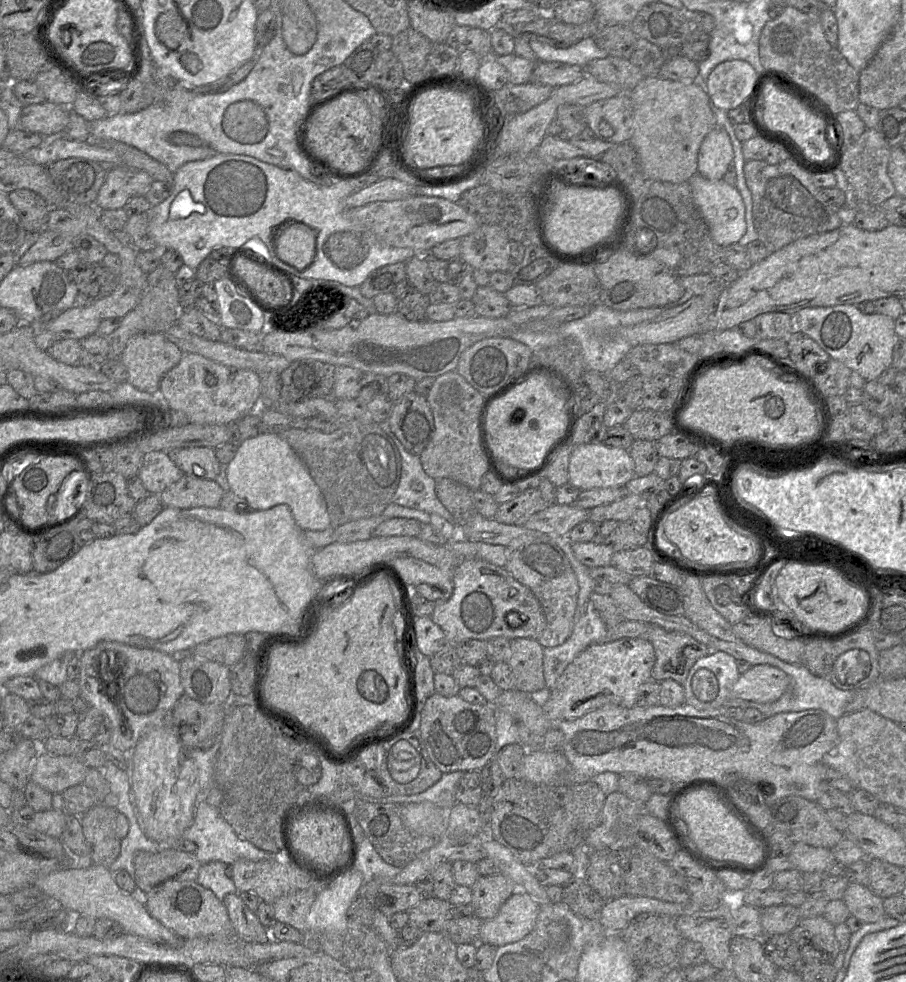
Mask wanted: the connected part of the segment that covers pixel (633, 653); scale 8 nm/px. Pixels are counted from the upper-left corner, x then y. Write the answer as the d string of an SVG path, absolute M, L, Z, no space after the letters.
M647 638L591 645L565 669L542 708L555 721L575 720L606 704L631 708L636 705L639 688L651 680L654 663L654 647Z

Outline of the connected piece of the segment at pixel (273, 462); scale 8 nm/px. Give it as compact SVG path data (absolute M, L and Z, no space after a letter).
M260 432L238 443L234 458L226 467L230 490L246 501L251 511L286 505L303 531L321 531L331 525L324 497L307 466L279 433Z

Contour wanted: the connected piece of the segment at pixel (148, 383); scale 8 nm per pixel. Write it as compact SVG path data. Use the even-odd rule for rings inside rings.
M141 333L131 337L120 360L127 370L127 382L158 395L165 374L181 360L183 352L164 333Z

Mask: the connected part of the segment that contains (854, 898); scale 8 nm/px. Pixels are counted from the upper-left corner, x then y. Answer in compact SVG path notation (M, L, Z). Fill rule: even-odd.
M849 882L842 900L852 916L863 923L873 923L885 917L883 899L868 886Z

